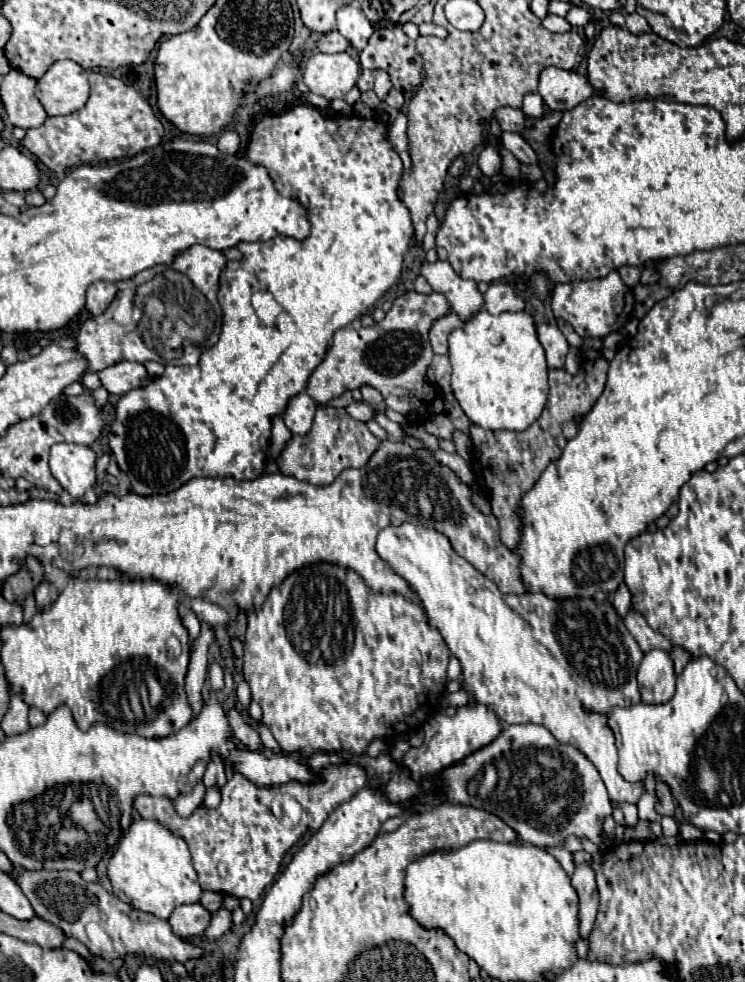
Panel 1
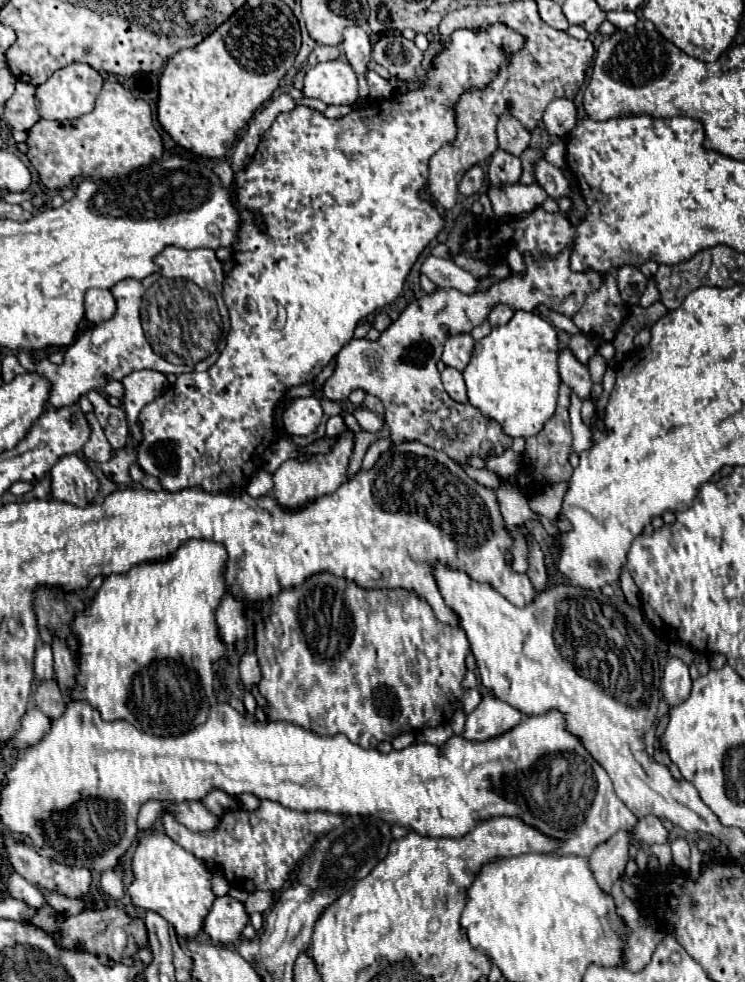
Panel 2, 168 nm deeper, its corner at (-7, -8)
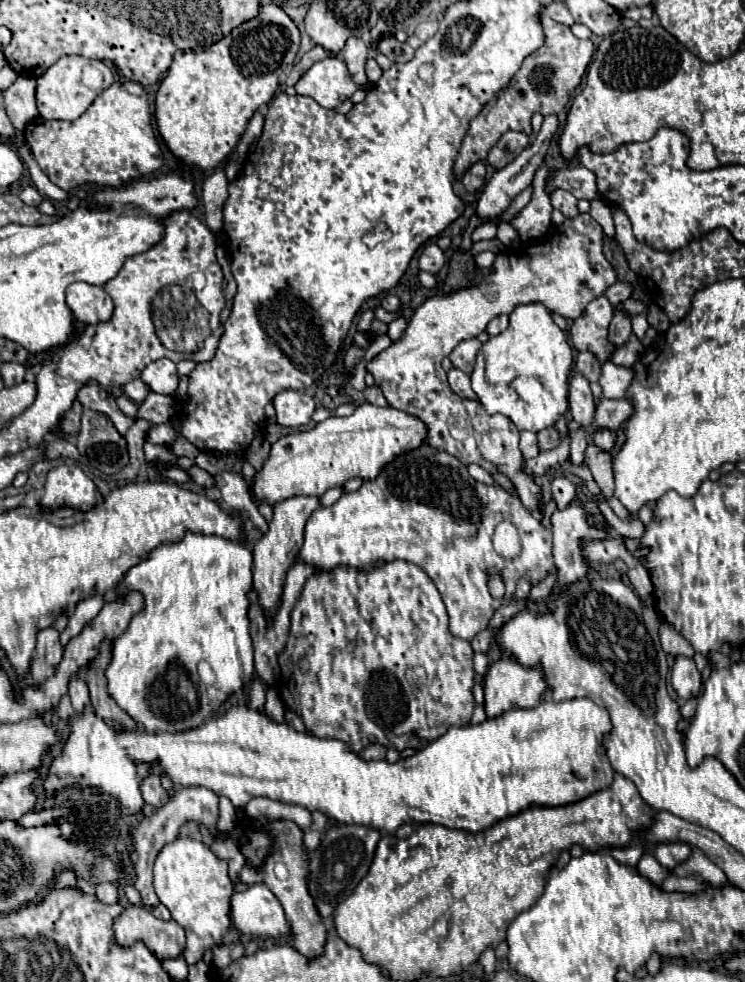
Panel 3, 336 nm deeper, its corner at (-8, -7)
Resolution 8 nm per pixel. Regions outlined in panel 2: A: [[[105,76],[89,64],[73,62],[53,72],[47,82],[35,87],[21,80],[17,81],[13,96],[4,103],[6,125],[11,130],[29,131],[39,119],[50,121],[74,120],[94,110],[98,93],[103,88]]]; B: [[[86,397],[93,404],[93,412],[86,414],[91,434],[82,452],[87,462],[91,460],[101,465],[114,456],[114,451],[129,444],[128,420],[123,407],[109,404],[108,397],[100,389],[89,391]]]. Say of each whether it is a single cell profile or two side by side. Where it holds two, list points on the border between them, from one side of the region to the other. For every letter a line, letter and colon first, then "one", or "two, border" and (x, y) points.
A: two, border (36, 87), (34, 99), (36, 111), (40, 118)
B: two, border (93, 411), (102, 431), (113, 451)

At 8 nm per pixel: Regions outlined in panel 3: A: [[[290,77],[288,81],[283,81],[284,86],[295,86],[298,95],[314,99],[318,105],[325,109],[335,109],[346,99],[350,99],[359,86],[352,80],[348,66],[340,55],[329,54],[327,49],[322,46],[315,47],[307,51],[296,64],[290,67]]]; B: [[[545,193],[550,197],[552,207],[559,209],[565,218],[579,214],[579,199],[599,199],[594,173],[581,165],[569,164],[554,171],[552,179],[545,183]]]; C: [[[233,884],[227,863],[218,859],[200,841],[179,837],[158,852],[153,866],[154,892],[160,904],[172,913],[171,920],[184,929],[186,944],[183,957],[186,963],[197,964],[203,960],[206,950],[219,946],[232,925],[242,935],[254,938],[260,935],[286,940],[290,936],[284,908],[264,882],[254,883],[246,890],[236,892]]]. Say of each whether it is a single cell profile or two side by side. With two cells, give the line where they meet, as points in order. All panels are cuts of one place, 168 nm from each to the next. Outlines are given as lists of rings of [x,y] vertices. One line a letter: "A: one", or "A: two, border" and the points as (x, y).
A: two, border (329, 55), (318, 60), (295, 85)
B: two, border (549, 196), (559, 187), (571, 192), (578, 199)
C: two, border (234, 891), (229, 899), (229, 919), (232, 924)

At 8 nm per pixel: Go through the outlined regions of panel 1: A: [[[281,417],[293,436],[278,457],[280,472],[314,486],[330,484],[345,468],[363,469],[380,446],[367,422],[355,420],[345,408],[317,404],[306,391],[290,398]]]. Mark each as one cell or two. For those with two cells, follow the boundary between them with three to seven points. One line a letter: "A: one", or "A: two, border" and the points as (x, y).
A: two, border (317, 404), (309, 430), (303, 434), (293, 435)

